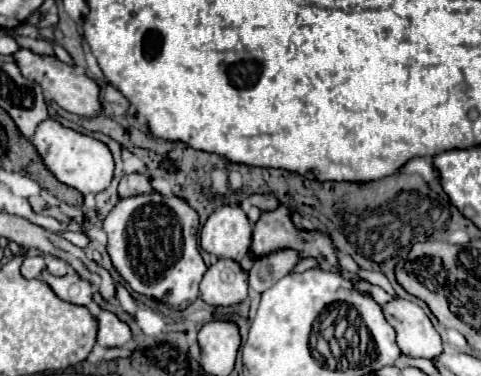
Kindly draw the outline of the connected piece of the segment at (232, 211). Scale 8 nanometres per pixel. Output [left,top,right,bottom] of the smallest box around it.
[199,206,251,262]

